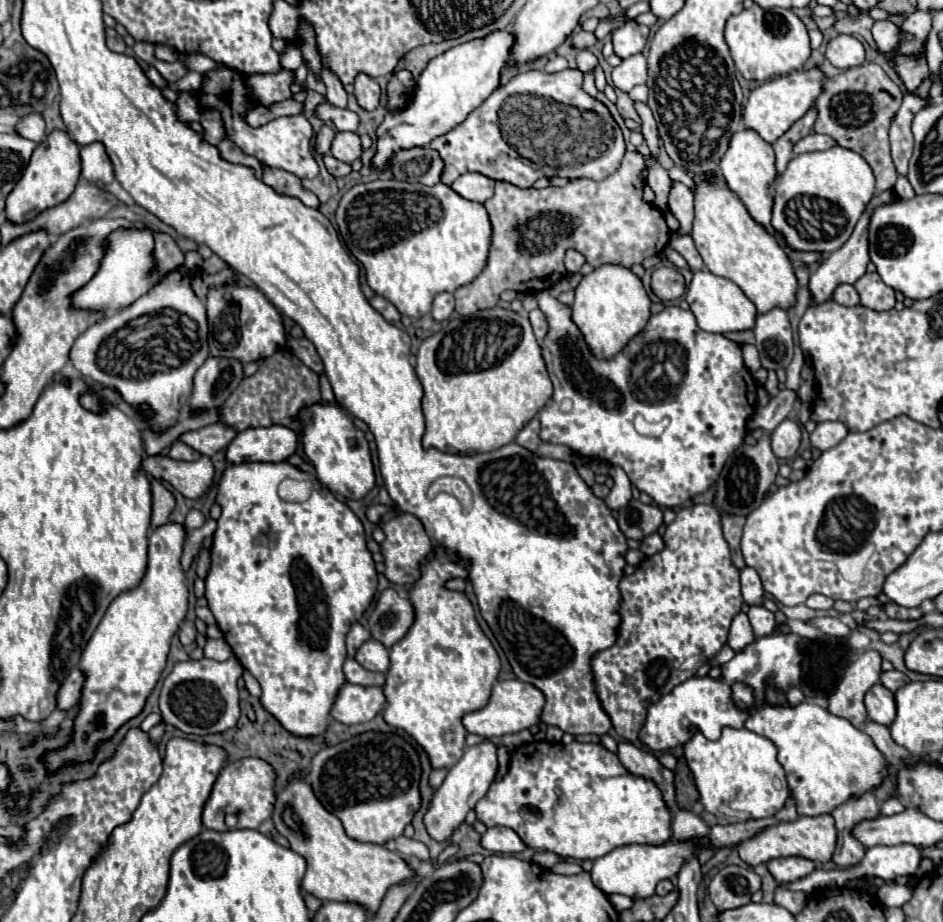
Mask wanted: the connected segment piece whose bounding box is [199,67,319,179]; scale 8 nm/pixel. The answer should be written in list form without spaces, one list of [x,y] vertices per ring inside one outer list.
[[[217,67],[207,73],[203,73],[203,83],[199,89],[199,107],[211,107],[221,113],[227,139],[231,139],[243,153],[253,155],[259,159],[261,167],[273,167],[283,169],[299,179],[313,179],[319,175],[319,165],[313,159],[311,139],[313,139],[313,127],[303,115],[295,117],[277,117],[261,127],[251,127],[245,121],[245,115],[257,107],[271,107],[273,103],[291,99],[291,85],[295,81],[295,73],[289,69],[269,73],[269,75],[243,75],[227,67]]]

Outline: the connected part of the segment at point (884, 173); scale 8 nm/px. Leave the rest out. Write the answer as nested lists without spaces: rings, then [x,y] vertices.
[[[859,65],[847,69],[823,83],[823,91],[817,97],[819,117],[815,121],[815,133],[829,135],[839,147],[859,153],[873,169],[877,179],[877,191],[891,191],[897,181],[897,171],[889,155],[889,127],[903,101],[899,85],[895,85],[879,65]]]

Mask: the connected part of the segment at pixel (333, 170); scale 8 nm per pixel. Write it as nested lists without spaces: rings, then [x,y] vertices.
[[[325,155],[323,161],[325,161],[327,171],[329,171],[333,177],[343,177],[343,175],[349,175],[349,173],[351,173],[351,165],[349,165],[349,163],[343,163],[343,161],[337,161],[333,155]]]

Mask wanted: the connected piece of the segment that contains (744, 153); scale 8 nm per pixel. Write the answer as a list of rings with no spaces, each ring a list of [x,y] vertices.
[[[739,131],[731,137],[731,143],[729,143],[729,149],[725,153],[725,157],[721,159],[719,163],[719,169],[721,169],[721,175],[725,177],[729,189],[733,189],[743,205],[747,207],[749,215],[755,219],[755,223],[759,223],[769,235],[773,235],[777,239],[777,243],[781,247],[787,247],[785,243],[785,237],[773,229],[771,225],[771,215],[773,215],[773,195],[771,195],[771,189],[773,189],[773,183],[777,181],[777,169],[775,169],[775,151],[769,143],[761,141],[761,137],[755,133],[755,131]]]

